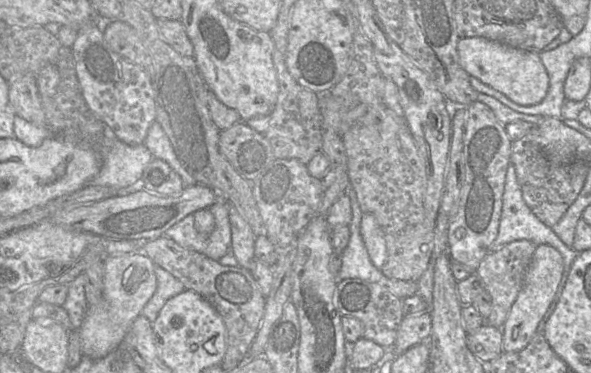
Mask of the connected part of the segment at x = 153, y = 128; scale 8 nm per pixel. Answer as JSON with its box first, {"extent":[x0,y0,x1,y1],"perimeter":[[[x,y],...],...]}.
{"extent":[144,121,197,188],"perimeter":[[[157,121],[151,124],[144,144],[151,152],[153,158],[166,162],[181,177],[184,188],[197,184],[195,179],[181,165],[168,137]]]}

